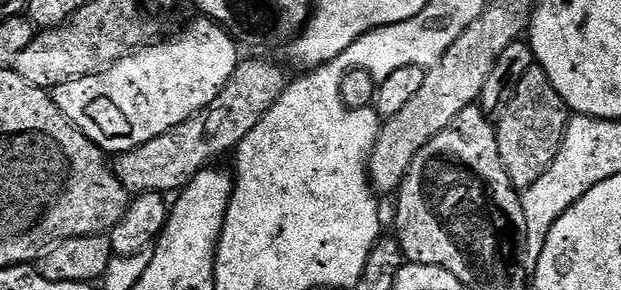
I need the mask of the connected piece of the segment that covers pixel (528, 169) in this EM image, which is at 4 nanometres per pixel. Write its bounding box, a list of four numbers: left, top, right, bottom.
[495,65,569,192]

